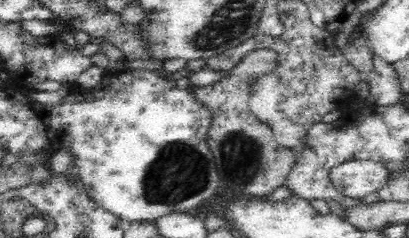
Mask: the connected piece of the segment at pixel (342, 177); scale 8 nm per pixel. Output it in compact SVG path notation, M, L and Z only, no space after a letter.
M352 160L344 162L331 173L336 189L350 197L361 197L375 191L388 178L388 171L379 162Z

